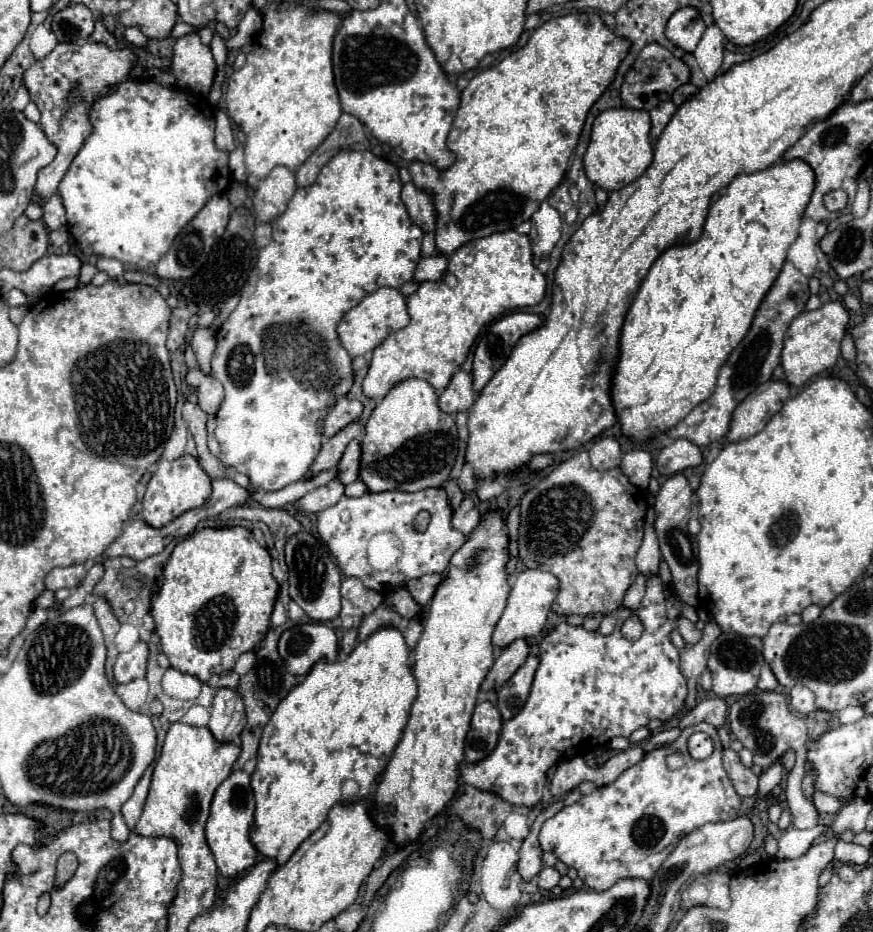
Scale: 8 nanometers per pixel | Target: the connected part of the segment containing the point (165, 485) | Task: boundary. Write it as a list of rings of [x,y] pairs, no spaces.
[[[181,456],[177,460],[167,460],[161,458],[157,462],[157,470],[151,476],[147,490],[145,490],[145,498],[143,498],[143,518],[149,526],[165,526],[169,524],[169,520],[175,520],[177,516],[181,516],[183,512],[191,510],[191,508],[199,508],[201,504],[205,504],[205,500],[211,496],[211,478],[209,474],[199,466],[199,460],[193,456]]]

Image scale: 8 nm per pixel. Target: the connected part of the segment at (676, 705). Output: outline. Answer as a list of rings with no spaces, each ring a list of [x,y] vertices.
[[[659,574],[647,578],[647,590],[639,604],[639,618],[643,620],[645,632],[639,640],[629,642],[621,636],[621,624],[629,616],[629,608],[621,606],[615,612],[617,624],[613,634],[603,636],[599,632],[589,632],[581,626],[571,626],[561,622],[549,632],[539,644],[539,668],[529,692],[529,698],[521,712],[511,720],[503,722],[501,740],[497,748],[481,760],[481,764],[461,764],[463,782],[475,786],[483,792],[493,792],[505,802],[515,806],[533,808],[543,796],[547,784],[547,770],[559,762],[565,762],[573,756],[585,756],[597,746],[607,744],[615,736],[631,736],[637,728],[647,726],[653,718],[669,720],[673,718],[687,698],[687,682],[679,670],[679,650],[671,642],[671,632],[677,628],[683,602],[677,594],[667,588]]]

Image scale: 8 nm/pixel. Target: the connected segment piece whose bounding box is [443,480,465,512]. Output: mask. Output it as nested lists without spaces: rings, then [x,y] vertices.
[[[447,480],[445,484],[443,484],[443,490],[447,492],[447,500],[449,500],[449,508],[455,512],[459,506],[461,506],[461,502],[465,500],[465,492],[453,482],[453,480]]]

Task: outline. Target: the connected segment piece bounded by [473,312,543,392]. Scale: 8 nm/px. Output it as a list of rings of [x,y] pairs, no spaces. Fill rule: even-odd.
[[[529,312],[507,314],[489,324],[477,342],[473,358],[473,388],[479,392],[505,364],[517,340],[543,324],[543,318]]]

